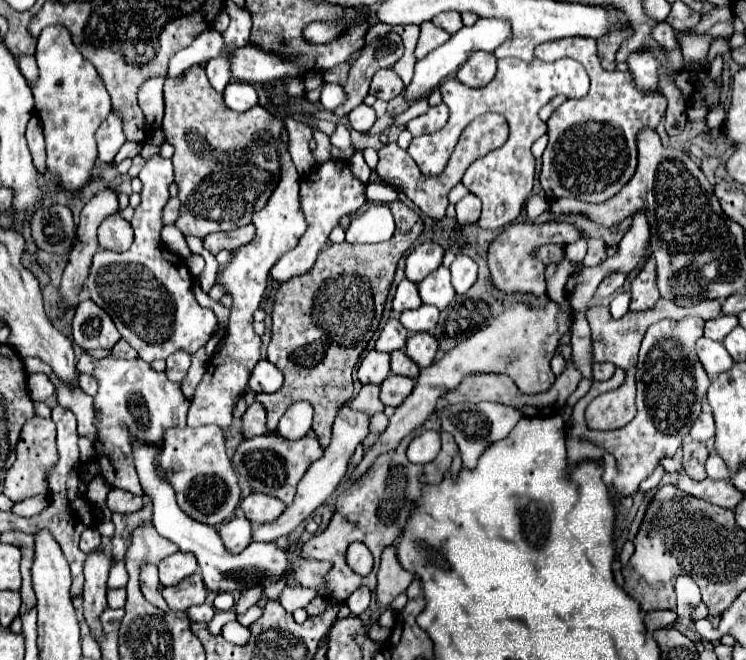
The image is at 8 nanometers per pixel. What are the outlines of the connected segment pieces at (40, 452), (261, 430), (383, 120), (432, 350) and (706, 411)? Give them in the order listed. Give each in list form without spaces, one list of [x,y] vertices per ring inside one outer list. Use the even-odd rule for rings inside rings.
[[[34,416],[28,420],[22,428],[20,442],[16,446],[16,462],[8,470],[4,480],[4,494],[10,500],[24,500],[36,494],[48,494],[48,474],[54,470],[58,462],[58,450],[56,450],[56,426],[52,420],[44,420]]]
[[[254,402],[252,406],[248,406],[248,410],[242,416],[242,434],[244,434],[244,438],[266,434],[264,420],[266,420],[266,412],[264,412],[264,406],[260,402]]]
[[[386,113],[380,118],[377,118],[372,128],[368,131],[369,136],[382,134],[387,128],[392,126],[394,122],[394,114]]]
[[[416,332],[406,340],[406,354],[422,368],[434,362],[438,350],[438,340],[428,332]]]
[[[704,402],[704,408],[702,408],[702,414],[698,416],[696,424],[692,426],[690,430],[690,436],[698,442],[706,442],[708,438],[714,436],[714,416],[712,416],[712,408],[708,402]]]

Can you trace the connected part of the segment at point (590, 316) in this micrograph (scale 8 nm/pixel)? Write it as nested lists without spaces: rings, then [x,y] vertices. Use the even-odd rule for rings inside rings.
[[[660,298],[656,302],[656,306],[648,312],[628,312],[624,318],[620,320],[614,320],[608,312],[606,306],[596,306],[596,308],[588,308],[586,312],[586,320],[592,328],[592,348],[590,348],[590,354],[592,354],[592,364],[598,364],[598,362],[612,362],[616,364],[618,368],[624,368],[626,372],[630,372],[632,368],[636,368],[634,364],[638,362],[638,348],[640,348],[640,340],[644,338],[644,332],[650,324],[662,320],[662,318],[672,318],[672,320],[682,320],[682,318],[688,318],[688,316],[700,316],[704,320],[710,320],[710,318],[716,318],[720,316],[720,302],[718,300],[702,300],[690,308],[680,308],[664,298]]]

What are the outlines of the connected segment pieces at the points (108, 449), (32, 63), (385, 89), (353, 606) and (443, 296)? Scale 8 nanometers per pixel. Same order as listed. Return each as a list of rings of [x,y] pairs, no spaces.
[[[84,352],[78,360],[78,368],[80,372],[90,372],[94,378],[98,378],[100,384],[98,394],[94,396],[94,410],[100,412],[100,420],[96,420],[98,440],[94,442],[94,448],[102,466],[102,476],[110,486],[142,496],[138,474],[132,462],[130,434],[134,434],[138,440],[160,444],[164,428],[186,426],[186,412],[190,402],[184,398],[180,384],[172,384],[164,372],[154,372],[152,366],[140,358],[102,358],[94,362],[94,366],[88,366],[88,354]]]
[[[18,56],[16,60],[18,60],[18,68],[20,68],[20,72],[24,74],[24,78],[26,78],[28,82],[34,82],[34,80],[36,80],[36,72],[38,72],[38,68],[36,68],[36,58],[34,58],[34,56]]]
[[[380,68],[372,78],[370,94],[374,94],[380,100],[388,102],[388,100],[396,98],[402,90],[404,90],[404,84],[402,84],[400,76],[392,68]]]
[[[360,586],[356,592],[352,592],[352,596],[346,600],[346,604],[354,616],[360,616],[368,608],[370,598],[372,598],[370,590],[366,586]]]
[[[440,266],[436,272],[426,276],[424,282],[418,284],[418,292],[420,292],[424,304],[434,304],[436,308],[444,310],[456,296],[456,292],[450,284],[450,270]]]

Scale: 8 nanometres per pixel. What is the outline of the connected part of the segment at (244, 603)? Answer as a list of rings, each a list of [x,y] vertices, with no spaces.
[[[254,586],[250,590],[242,590],[238,602],[236,602],[236,612],[246,612],[250,606],[258,604],[258,600],[262,598],[262,586]]]

